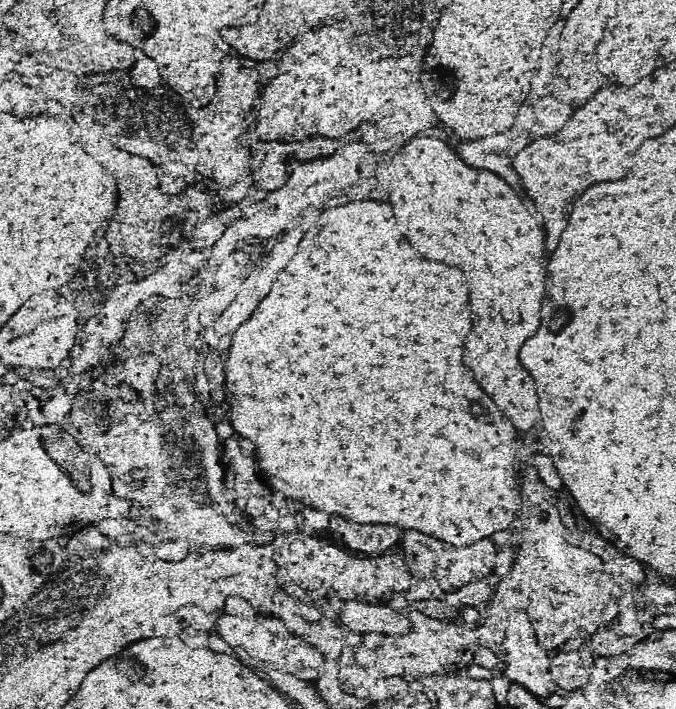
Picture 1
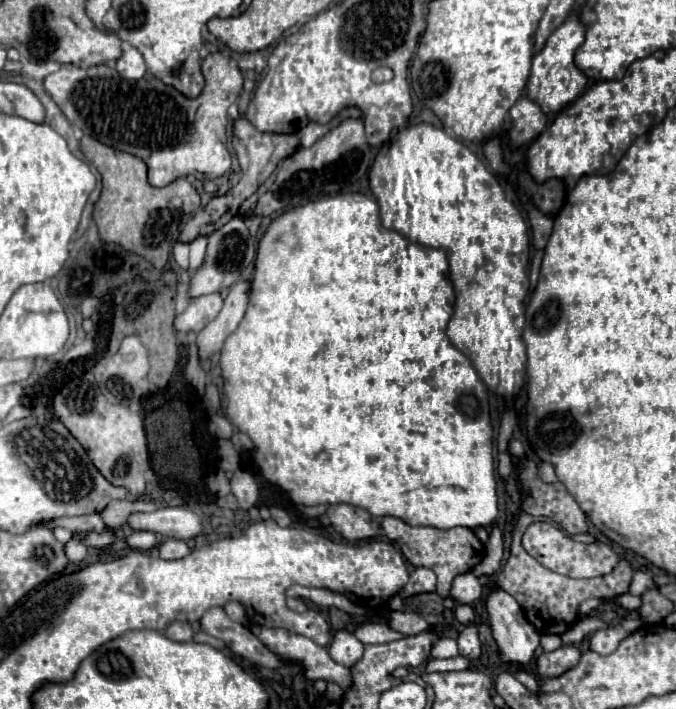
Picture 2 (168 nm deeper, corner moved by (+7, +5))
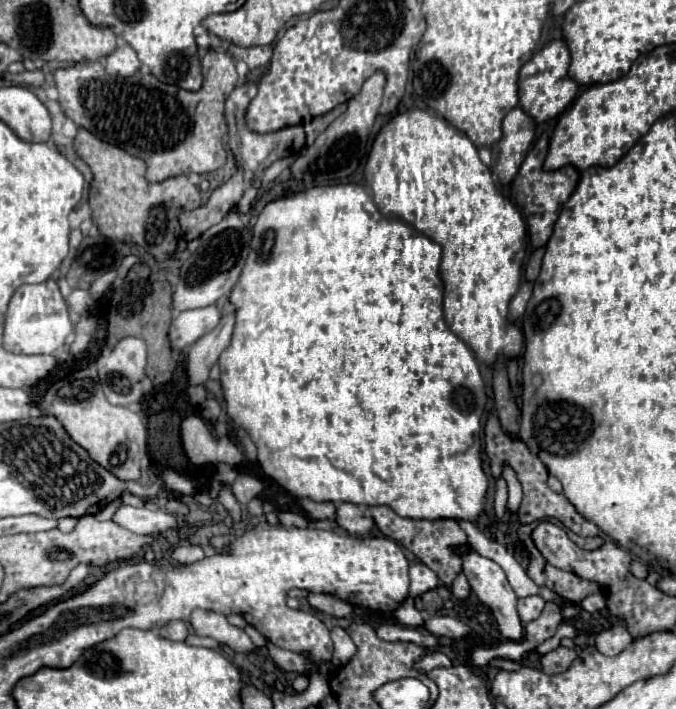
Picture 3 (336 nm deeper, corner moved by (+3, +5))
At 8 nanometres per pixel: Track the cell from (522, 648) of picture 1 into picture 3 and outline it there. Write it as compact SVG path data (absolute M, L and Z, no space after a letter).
M468 547L468 549L464 549L464 551L458 551L458 555L462 557L462 573L466 575L472 593L474 593L484 605L488 605L488 607L492 609L502 637L512 639L512 641L520 641L520 639L524 637L524 627L522 627L522 621L520 621L520 617L518 617L518 611L516 611L518 597L514 595L512 587L508 585L508 579L506 579L506 575L504 575L502 567L500 567L498 563L494 563L492 559L486 559L486 557L482 557L480 553L476 553L472 547Z

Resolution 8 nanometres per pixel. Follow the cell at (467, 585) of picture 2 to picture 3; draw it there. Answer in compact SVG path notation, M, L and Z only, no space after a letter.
M462 573L456 577L456 581L452 581L450 589L452 589L452 595L458 599L466 599L470 595L470 585Z

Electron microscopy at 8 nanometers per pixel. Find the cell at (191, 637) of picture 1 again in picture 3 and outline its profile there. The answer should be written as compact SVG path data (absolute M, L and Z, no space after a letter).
M170 621L158 633L166 639L172 639L172 641L184 641L188 635L188 625L184 621Z

